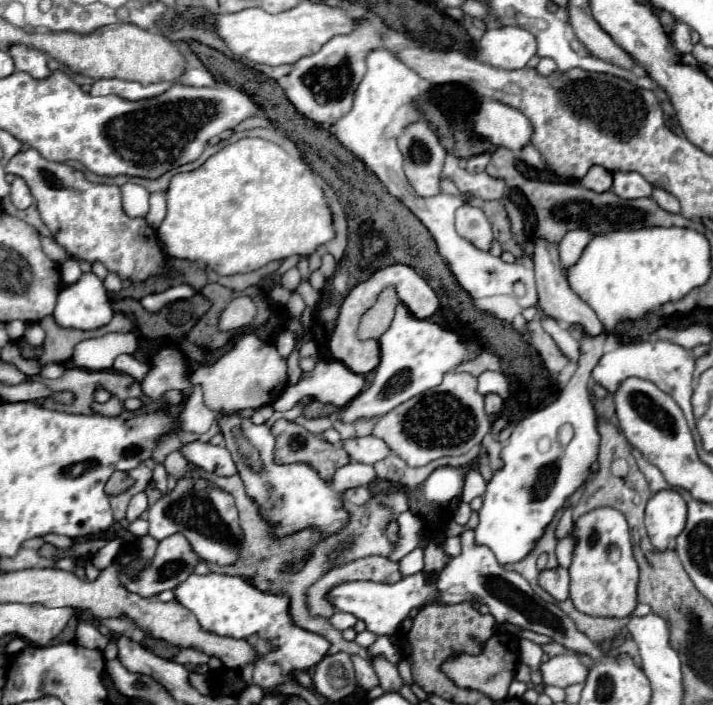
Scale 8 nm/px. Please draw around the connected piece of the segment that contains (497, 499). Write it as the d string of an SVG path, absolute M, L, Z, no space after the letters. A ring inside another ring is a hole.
M605 335L583 337L579 367L577 367L575 375L571 377L571 381L563 387L563 391L559 393L559 397L553 403L549 403L547 407L541 407L541 409L529 413L527 417L523 417L521 421L517 421L511 437L507 439L505 447L501 449L503 467L497 469L487 483L487 489L483 493L483 505L479 509L479 525L475 527L475 543L489 547L501 565L513 565L513 563L523 561L533 551L535 543L545 535L555 513L559 509L563 509L565 501L591 475L591 465L597 461L597 455L599 455L601 435L597 431L597 413L595 413L595 407L593 407L593 401L589 395L589 379L591 379L591 369L603 355L603 343L605 343ZM563 423L571 423L575 427L575 437L569 443L569 447L561 451L559 443L557 443L557 429Z

